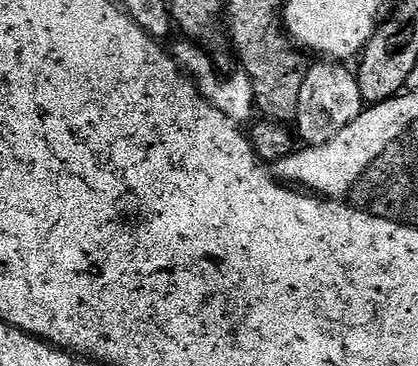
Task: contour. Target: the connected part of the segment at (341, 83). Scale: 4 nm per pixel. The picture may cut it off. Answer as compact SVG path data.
M328 59L316 63L318 65L310 64L306 68L303 91L299 91L299 115L295 122L296 136L300 140L302 137L306 146L327 143L363 112L356 72L348 64Z

